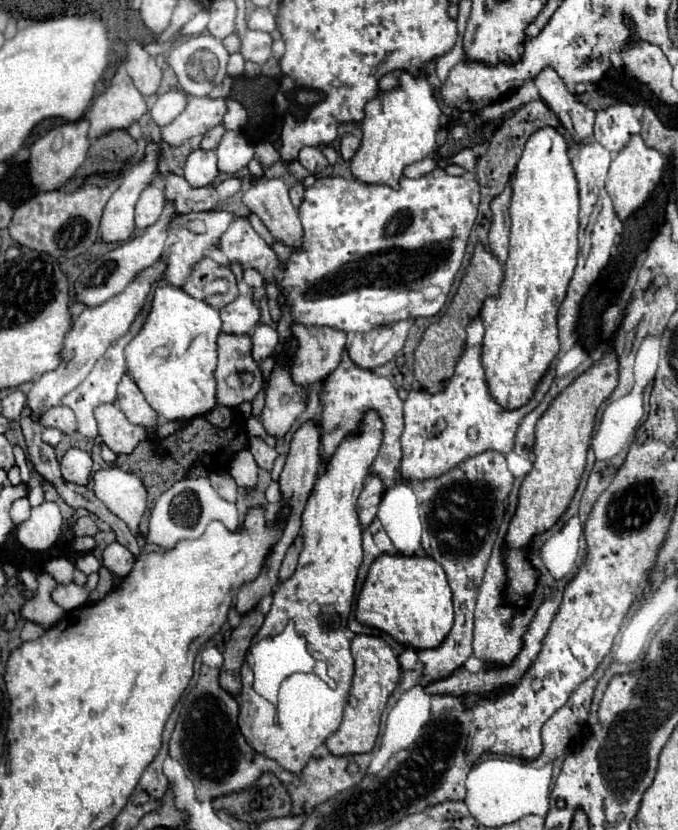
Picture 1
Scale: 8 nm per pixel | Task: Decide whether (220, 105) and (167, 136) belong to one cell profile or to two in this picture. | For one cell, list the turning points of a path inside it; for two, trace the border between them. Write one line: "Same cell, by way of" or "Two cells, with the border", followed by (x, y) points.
Same cell, by way of (193, 126)

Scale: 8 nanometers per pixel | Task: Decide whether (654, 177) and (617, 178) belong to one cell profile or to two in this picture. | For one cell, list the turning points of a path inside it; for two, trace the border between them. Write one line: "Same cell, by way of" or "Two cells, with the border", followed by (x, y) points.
Same cell, by way of (635, 174)

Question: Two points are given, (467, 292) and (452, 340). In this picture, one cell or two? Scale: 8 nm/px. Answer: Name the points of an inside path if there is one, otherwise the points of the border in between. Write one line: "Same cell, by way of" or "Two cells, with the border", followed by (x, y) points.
Same cell, by way of (456, 316)

